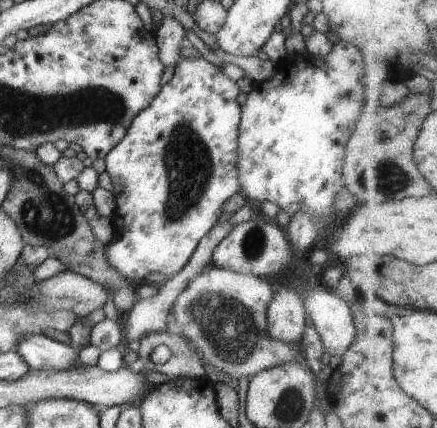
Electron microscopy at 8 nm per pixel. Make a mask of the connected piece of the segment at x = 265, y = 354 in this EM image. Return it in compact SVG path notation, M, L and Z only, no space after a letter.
M210 265L201 274L198 274L178 294L170 312L171 320L176 320L182 327L182 333L208 360L208 363L230 376L250 378L269 367L281 366L284 363L305 364L303 349L293 344L273 341L266 332L266 314L269 303L272 301L272 288L262 278L236 273L227 269Z

